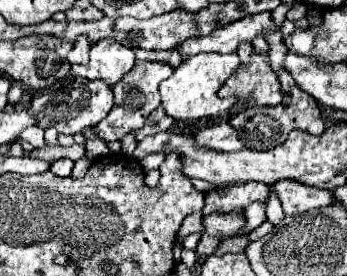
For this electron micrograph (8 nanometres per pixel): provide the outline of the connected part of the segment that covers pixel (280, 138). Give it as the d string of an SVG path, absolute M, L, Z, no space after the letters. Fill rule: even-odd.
M276 27L273 33L268 33L264 36L268 47L270 47L270 61L272 67L282 83L282 91L284 91L284 101L278 107L250 107L242 113L238 113L234 119L230 119L230 125L238 131L238 139L242 139L246 143L248 149L256 149L256 151L266 151L266 149L274 149L278 143L286 141L286 135L292 129L304 129L312 135L322 135L324 131L324 121L318 109L318 103L314 101L314 97L306 95L306 91L302 91L292 75L282 67L284 57L286 57L286 45L282 43L282 31ZM270 111L274 111L274 115L270 115Z

